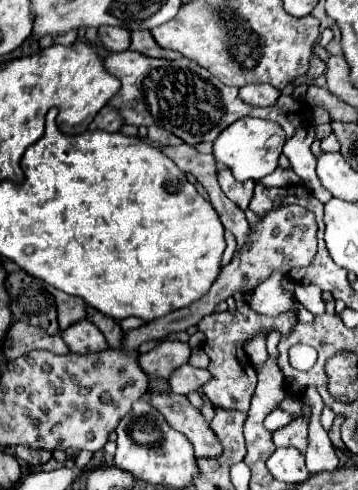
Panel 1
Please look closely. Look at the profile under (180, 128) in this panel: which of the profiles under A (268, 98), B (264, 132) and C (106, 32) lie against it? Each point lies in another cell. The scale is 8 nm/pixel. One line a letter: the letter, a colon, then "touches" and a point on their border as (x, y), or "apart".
A: touches (257, 105)
B: touches (254, 117)
C: touches (118, 51)

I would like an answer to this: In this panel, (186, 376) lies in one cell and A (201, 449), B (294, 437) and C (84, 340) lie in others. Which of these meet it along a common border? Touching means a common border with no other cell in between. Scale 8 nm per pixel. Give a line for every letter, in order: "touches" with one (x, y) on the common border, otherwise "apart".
A: touches (179, 394)
B: apart
C: apart

